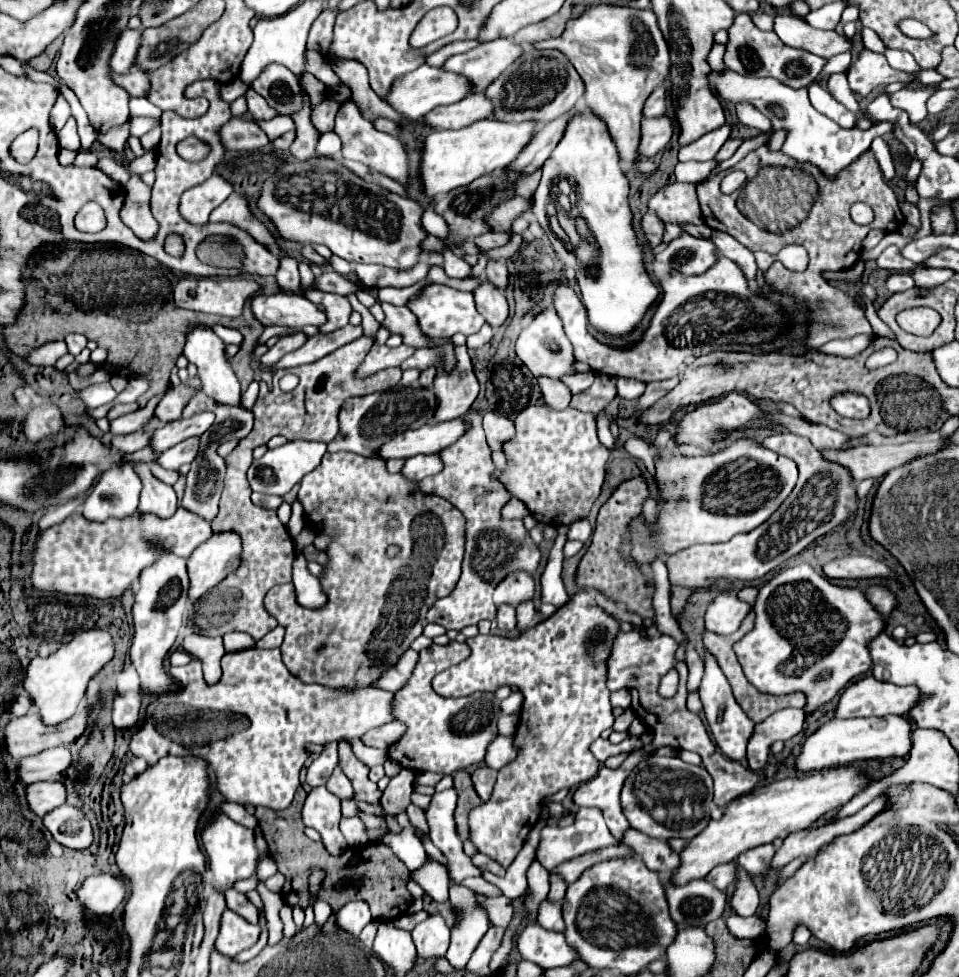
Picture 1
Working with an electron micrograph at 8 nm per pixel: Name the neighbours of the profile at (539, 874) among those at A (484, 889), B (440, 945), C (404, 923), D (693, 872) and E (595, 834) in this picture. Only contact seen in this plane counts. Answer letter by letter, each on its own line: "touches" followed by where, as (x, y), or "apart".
A: apart
B: apart
C: apart
D: apart
E: touches (542, 865)

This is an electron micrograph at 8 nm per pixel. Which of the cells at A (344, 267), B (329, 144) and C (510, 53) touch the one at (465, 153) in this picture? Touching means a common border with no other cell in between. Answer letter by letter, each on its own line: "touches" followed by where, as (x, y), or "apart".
A: apart
B: apart
C: apart

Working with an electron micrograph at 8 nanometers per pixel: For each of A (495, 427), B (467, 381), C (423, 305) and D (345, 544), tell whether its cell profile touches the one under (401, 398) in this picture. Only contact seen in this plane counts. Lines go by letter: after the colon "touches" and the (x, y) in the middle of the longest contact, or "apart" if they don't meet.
A: apart
B: touches (436, 402)
C: apart
D: touches (352, 451)

